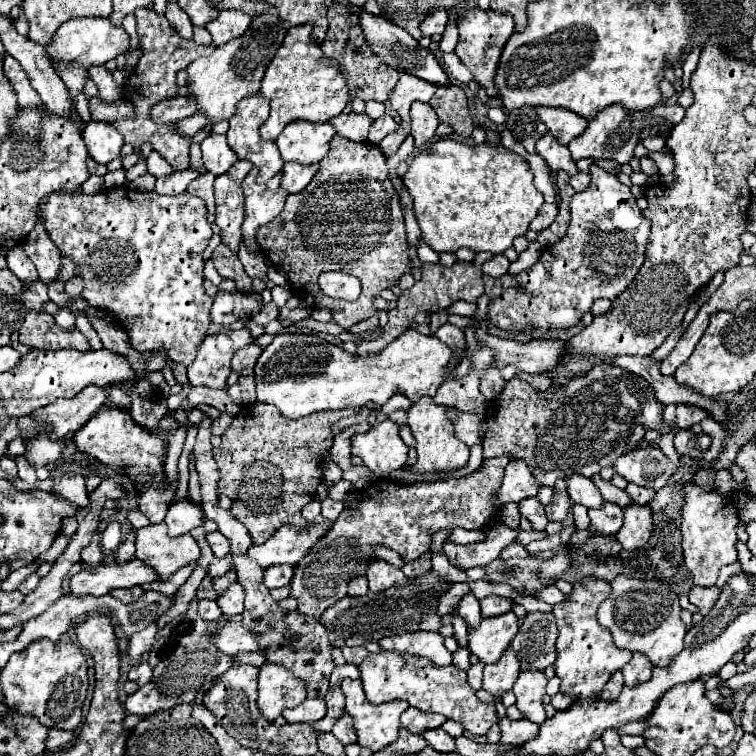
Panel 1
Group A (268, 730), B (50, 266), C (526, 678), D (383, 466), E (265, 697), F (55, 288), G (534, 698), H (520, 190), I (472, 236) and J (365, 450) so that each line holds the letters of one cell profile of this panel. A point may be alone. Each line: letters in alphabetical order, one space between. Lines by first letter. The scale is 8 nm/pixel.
A
B
C G
D J
E
F
H I

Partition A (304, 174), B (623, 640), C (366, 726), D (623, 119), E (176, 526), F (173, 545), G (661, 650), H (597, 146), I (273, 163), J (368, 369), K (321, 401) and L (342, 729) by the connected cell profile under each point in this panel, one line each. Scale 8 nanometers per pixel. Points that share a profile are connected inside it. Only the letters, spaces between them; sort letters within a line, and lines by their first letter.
A
B G
C
D H
E
F
I
J K
L

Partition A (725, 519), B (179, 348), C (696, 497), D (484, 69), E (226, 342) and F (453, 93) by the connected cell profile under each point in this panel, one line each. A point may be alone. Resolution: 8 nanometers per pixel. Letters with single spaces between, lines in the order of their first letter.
A C
B
D
E
F

